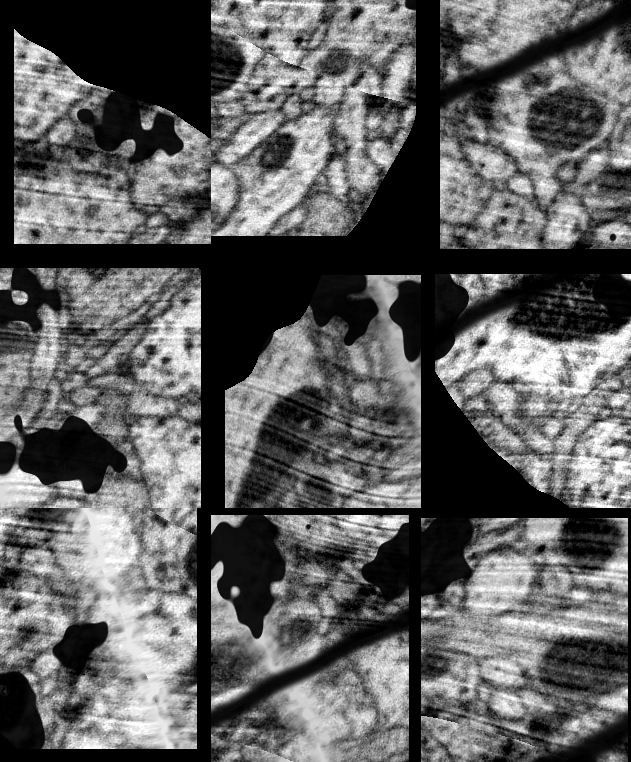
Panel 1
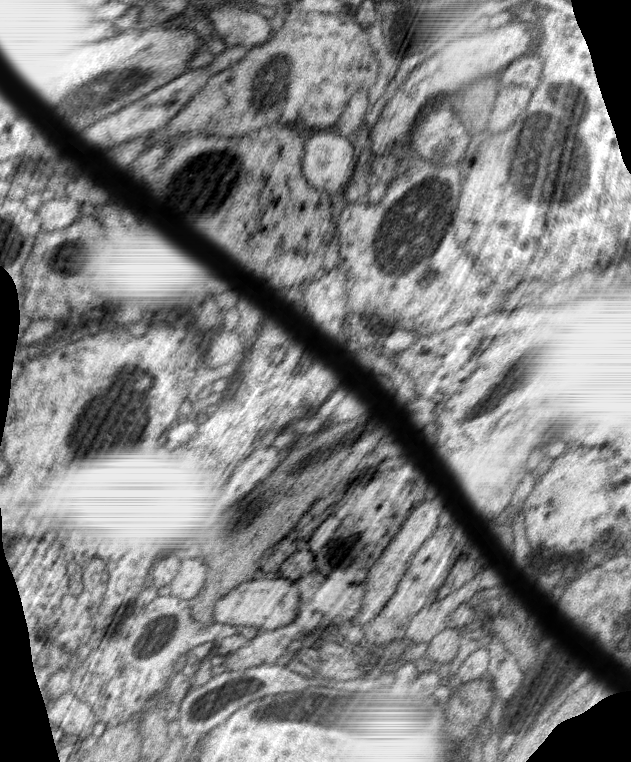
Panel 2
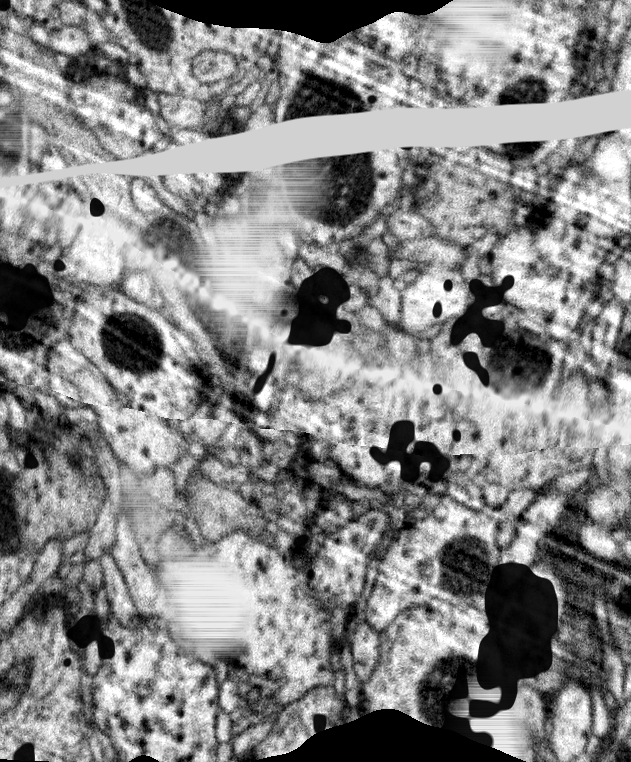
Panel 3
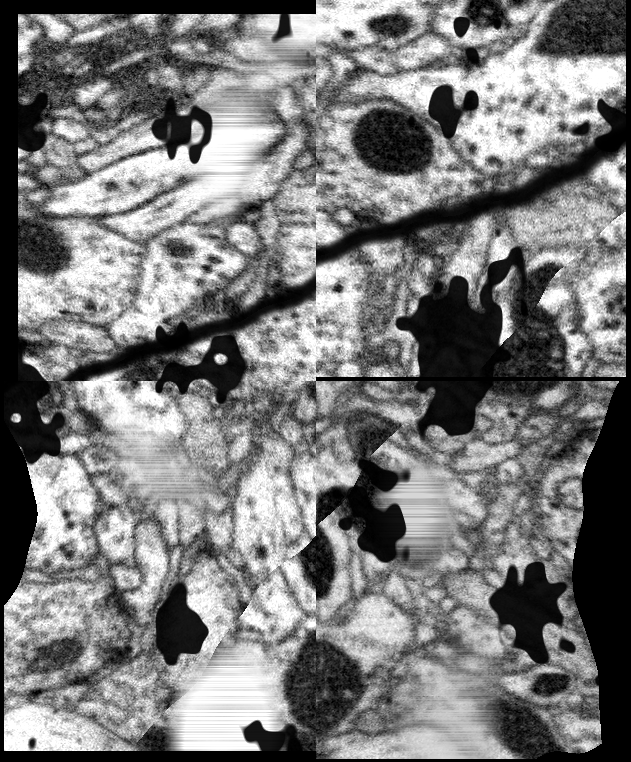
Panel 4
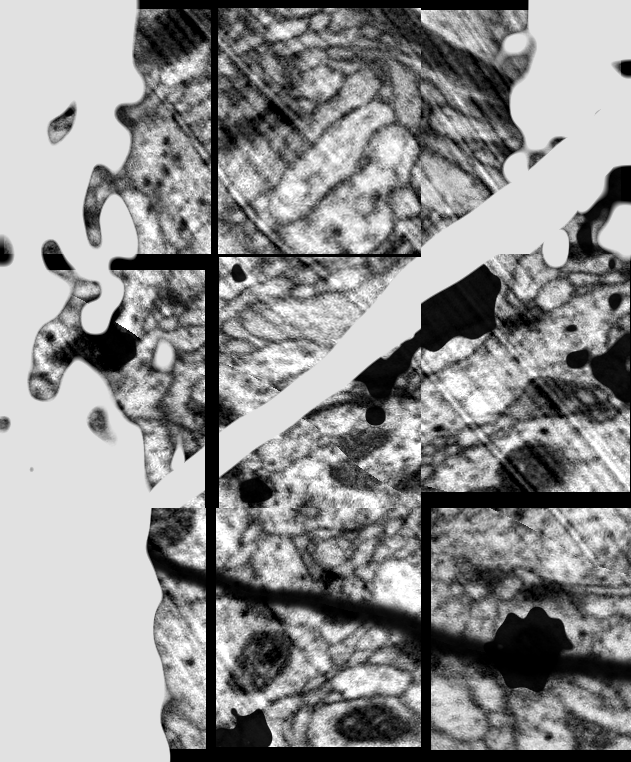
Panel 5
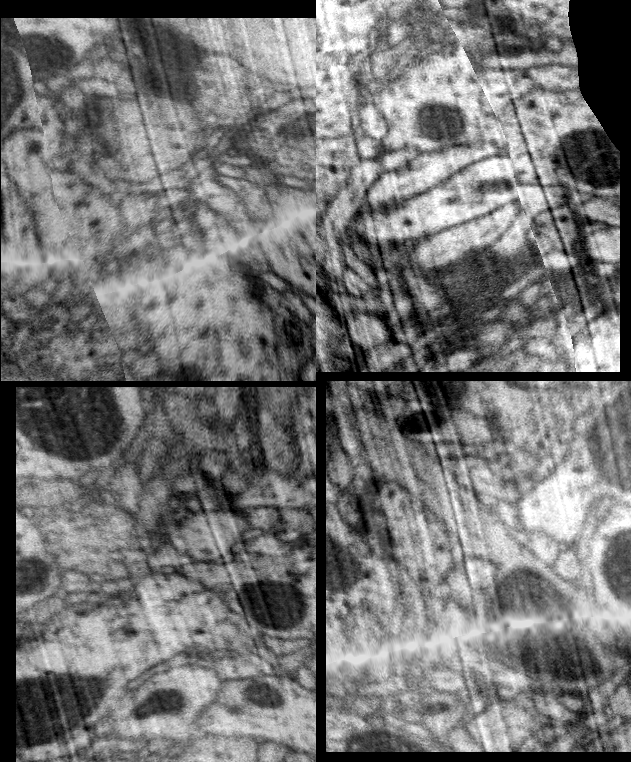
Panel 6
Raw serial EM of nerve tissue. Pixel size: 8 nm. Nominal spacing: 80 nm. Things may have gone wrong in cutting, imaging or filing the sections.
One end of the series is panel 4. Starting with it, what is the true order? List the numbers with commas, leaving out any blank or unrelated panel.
4, 6, 3, 1, 2, 5

